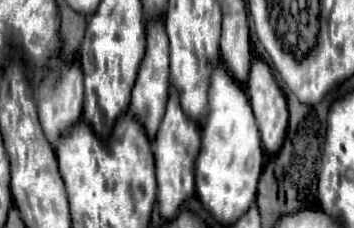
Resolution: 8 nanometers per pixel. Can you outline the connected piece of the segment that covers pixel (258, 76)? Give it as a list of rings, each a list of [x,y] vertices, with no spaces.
[[[254,59],[246,91],[258,121],[264,149],[266,153],[276,155],[288,127],[288,106],[284,93],[274,81],[270,67],[262,59]]]

